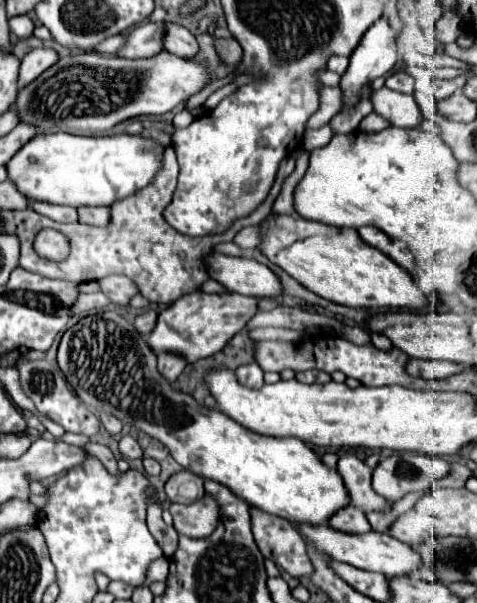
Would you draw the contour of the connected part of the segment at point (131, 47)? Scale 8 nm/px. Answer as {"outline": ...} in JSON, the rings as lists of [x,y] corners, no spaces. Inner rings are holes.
{"outline":[[[159,21],[139,25],[129,33],[125,33],[125,45],[115,55],[125,59],[139,59],[145,55],[155,55],[161,49],[163,47],[161,47],[161,21]]]}

